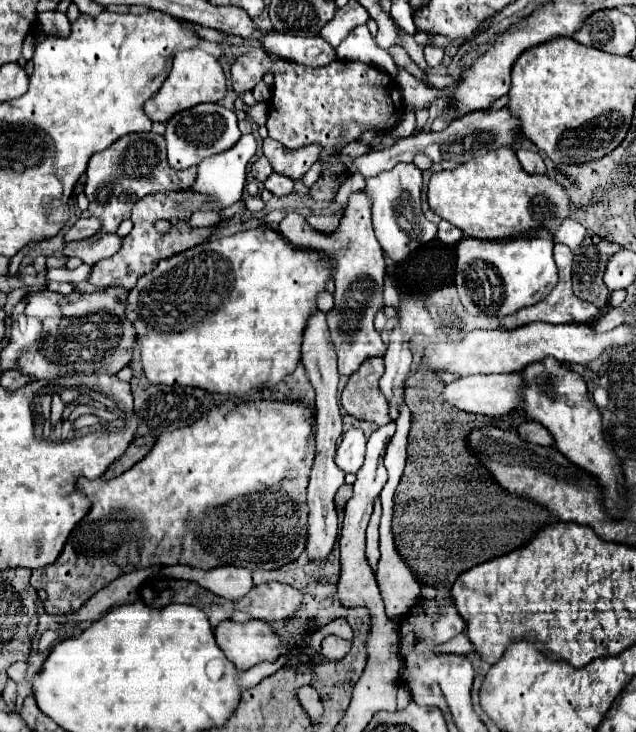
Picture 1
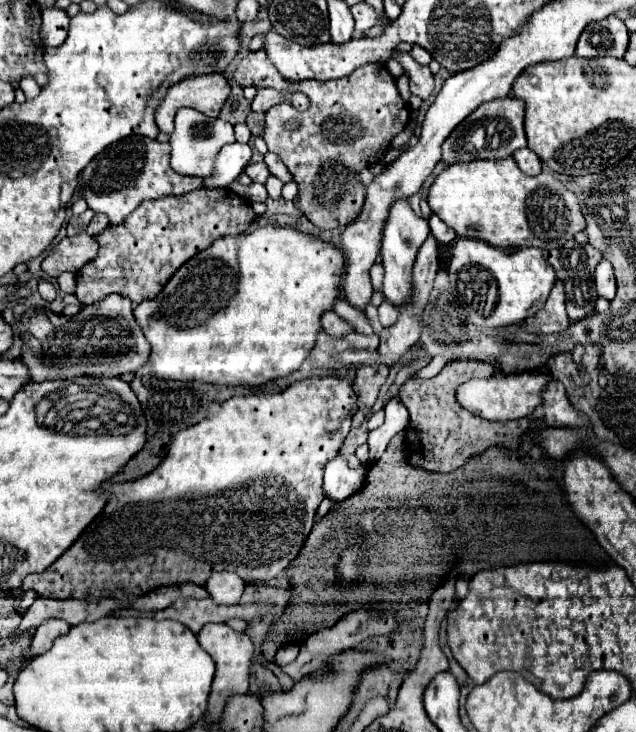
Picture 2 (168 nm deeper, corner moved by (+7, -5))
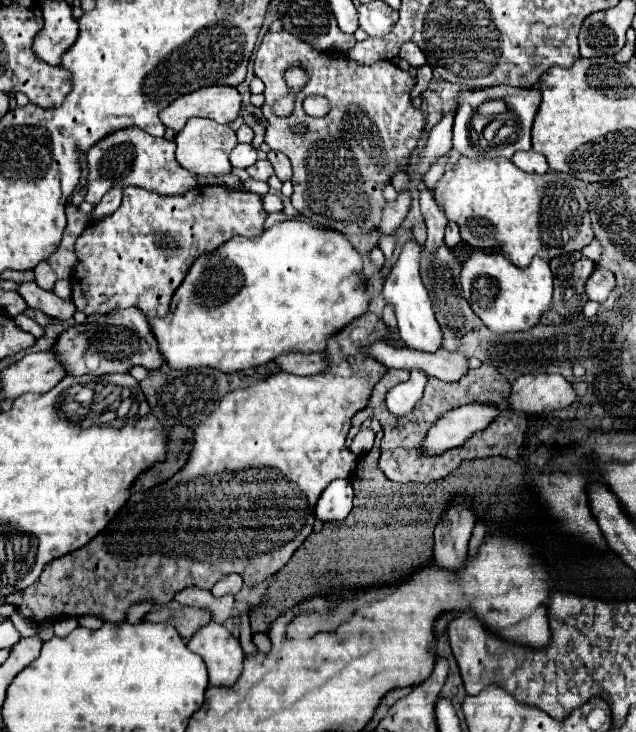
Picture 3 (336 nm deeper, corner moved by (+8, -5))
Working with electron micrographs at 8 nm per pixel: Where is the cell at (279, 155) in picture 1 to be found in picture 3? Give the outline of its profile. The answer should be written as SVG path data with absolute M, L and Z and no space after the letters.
M271 150L271 152L267 154L267 158L269 158L269 162L273 164L275 176L277 176L279 180L291 180L291 162L289 162L289 158L287 158L283 152Z

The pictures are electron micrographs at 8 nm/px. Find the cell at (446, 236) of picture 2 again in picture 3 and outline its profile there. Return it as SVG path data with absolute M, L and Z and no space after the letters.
M449 222L449 224L447 224L447 232L445 232L445 244L447 244L449 248L453 248L453 246L457 246L459 242L461 242L459 228L457 228L455 222Z

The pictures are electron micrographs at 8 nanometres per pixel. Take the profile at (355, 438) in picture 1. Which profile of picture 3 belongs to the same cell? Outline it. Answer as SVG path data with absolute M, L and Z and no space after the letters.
M335 480L323 490L315 506L315 516L321 522L341 522L349 516L353 508L351 502L353 502L353 488L349 480Z

